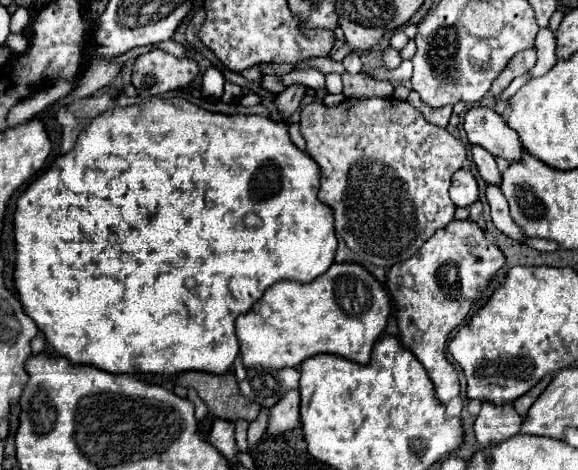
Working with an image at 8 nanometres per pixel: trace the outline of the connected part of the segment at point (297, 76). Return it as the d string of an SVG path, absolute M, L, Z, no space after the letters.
M309 68L309 70L291 70L283 76L279 76L279 80L285 84L285 86L291 86L291 84L305 84L307 88L311 90L319 90L319 88L325 88L325 76L315 70L315 68Z

